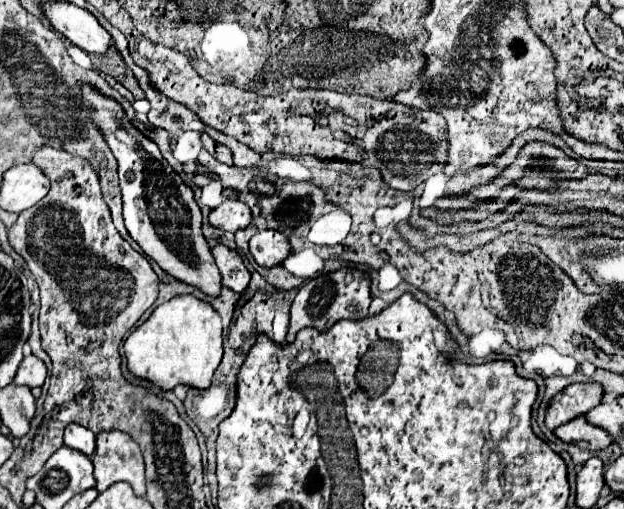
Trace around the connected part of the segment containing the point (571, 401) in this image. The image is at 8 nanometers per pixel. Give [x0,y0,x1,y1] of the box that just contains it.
[546,384,602,430]

